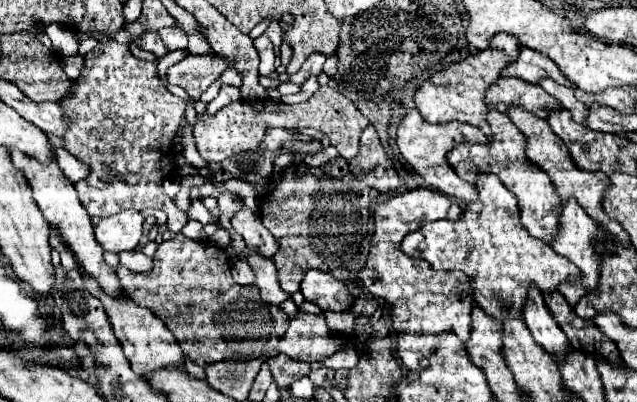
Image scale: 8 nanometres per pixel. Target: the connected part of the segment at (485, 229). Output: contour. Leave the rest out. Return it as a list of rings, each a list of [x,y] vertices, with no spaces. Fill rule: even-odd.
[[[480,174],[476,188],[478,200],[464,210],[458,222],[438,220],[424,224],[404,238],[402,252],[426,260],[434,270],[460,270],[470,276],[474,300],[488,316],[496,320],[504,320],[504,316],[522,318],[530,284],[536,284],[546,294],[554,292],[562,282],[578,280],[582,272],[522,228],[518,200],[494,174]]]

